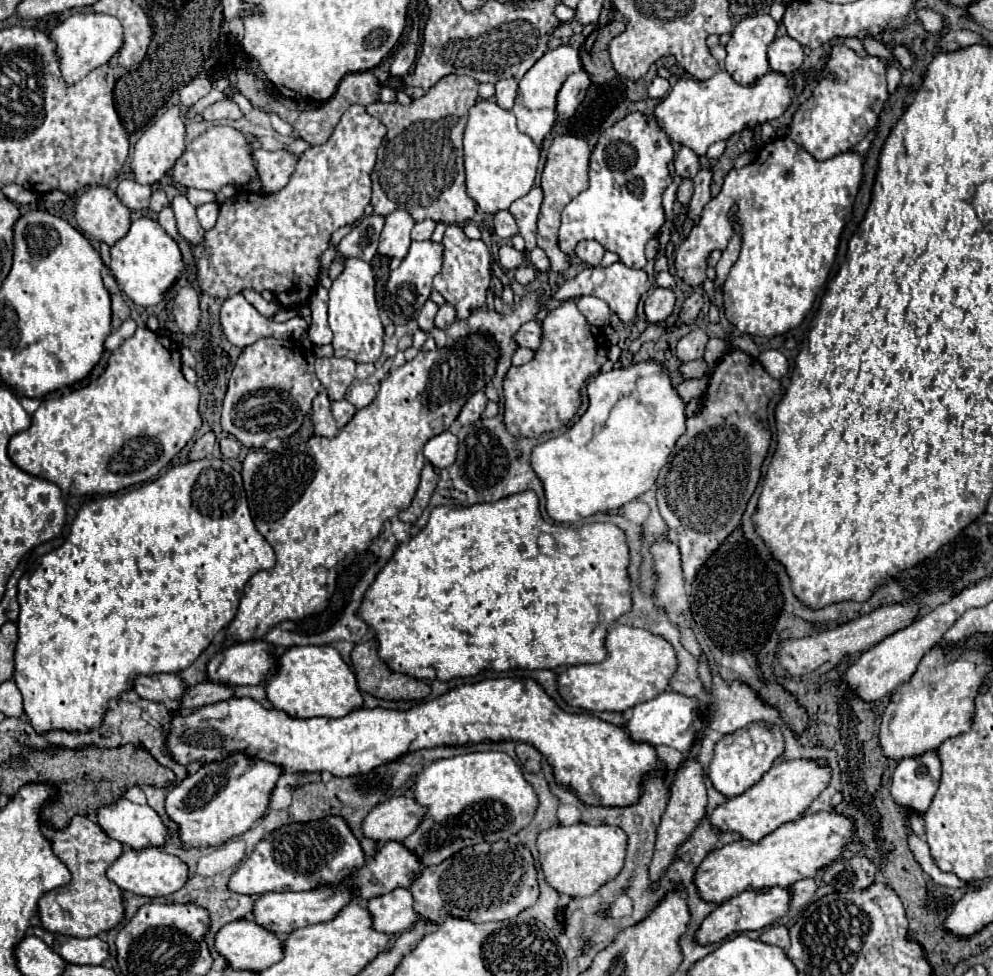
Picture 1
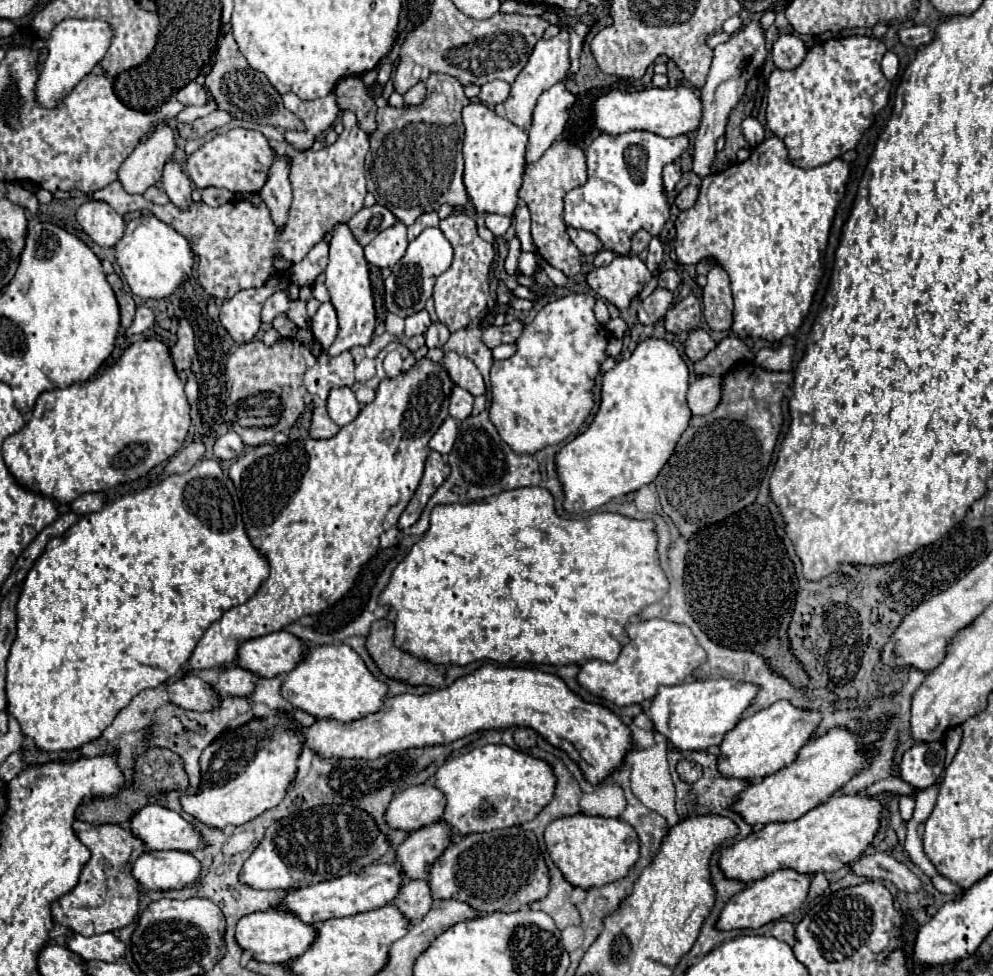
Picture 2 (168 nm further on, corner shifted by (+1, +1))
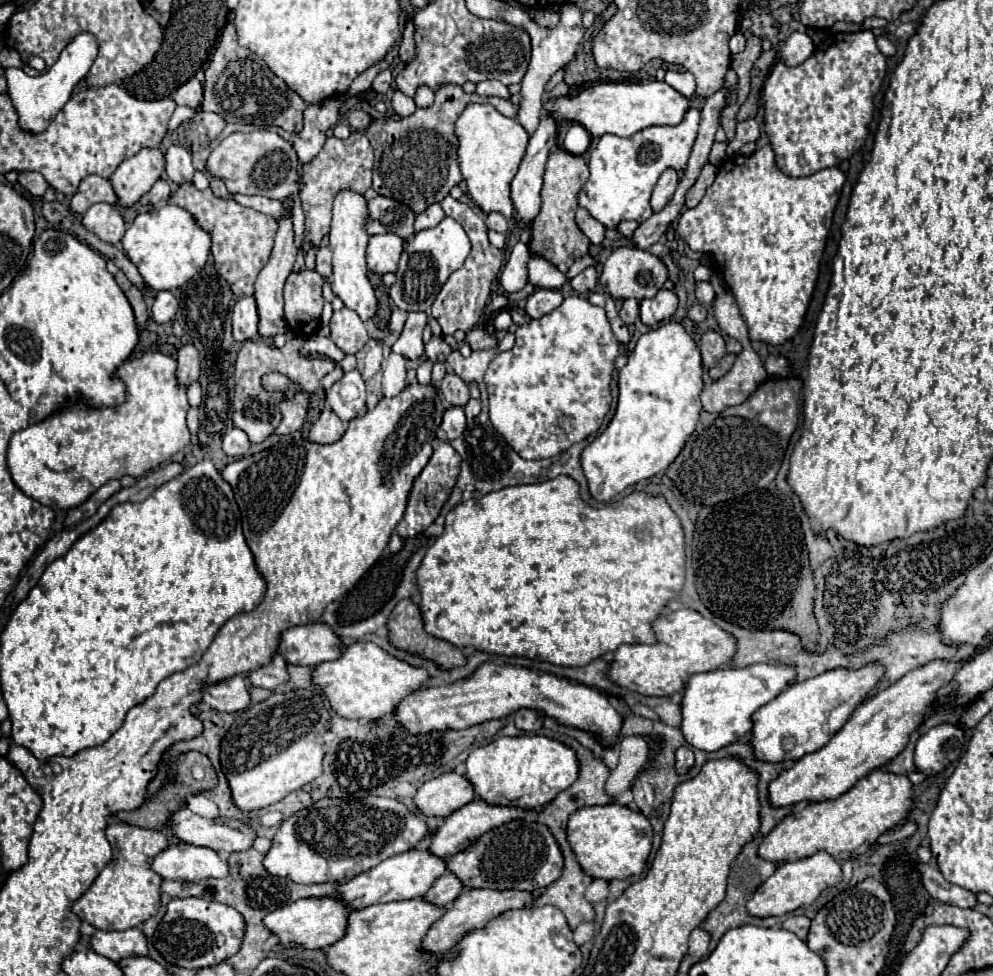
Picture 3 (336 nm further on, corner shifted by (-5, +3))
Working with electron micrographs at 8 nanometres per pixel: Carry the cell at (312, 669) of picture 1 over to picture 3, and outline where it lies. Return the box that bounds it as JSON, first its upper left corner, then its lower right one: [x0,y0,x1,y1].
[313,642,431,720]

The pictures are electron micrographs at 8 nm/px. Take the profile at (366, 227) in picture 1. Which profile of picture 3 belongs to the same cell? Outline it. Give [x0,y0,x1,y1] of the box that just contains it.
[367,196,415,242]

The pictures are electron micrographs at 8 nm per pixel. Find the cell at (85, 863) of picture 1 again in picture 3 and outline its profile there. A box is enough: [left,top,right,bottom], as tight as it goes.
[73,822,169,930]

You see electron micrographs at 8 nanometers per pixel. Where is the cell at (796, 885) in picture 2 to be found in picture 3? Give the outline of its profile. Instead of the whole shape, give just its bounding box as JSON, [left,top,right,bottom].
[747,852,843,918]

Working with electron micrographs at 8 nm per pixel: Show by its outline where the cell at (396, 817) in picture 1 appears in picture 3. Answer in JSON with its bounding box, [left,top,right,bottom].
[415,772,475,816]

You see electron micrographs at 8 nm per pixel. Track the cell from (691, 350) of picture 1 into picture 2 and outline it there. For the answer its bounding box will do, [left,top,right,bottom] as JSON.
[685,328,715,362]

